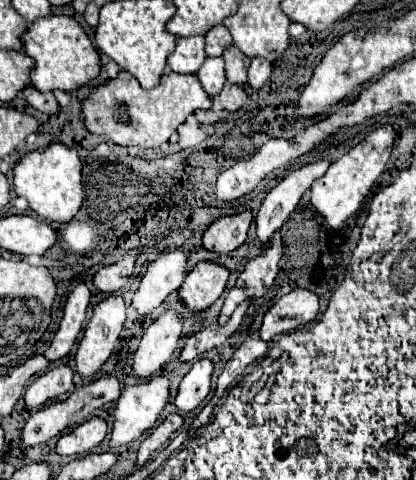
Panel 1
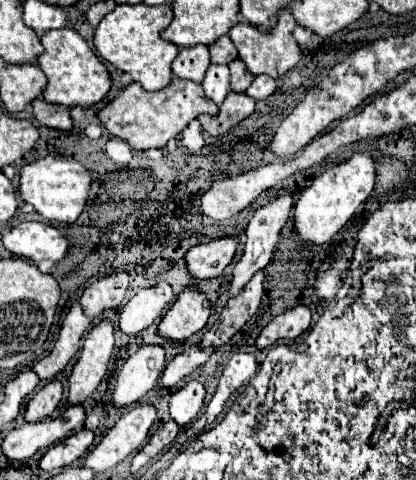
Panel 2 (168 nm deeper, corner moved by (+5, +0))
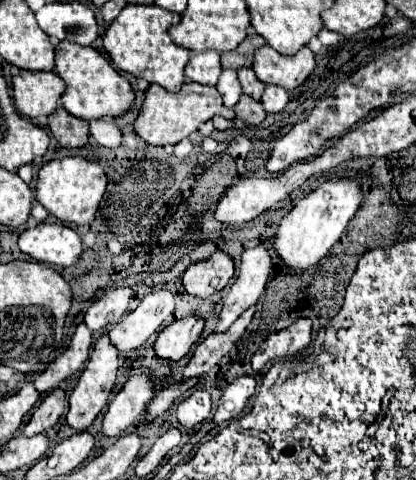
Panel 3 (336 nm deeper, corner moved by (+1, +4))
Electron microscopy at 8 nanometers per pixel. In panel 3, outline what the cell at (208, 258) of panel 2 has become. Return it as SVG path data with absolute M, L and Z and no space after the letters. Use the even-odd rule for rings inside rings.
M217 249L209 259L193 263L183 273L183 287L195 297L209 297L221 291L233 277L233 259L225 251Z

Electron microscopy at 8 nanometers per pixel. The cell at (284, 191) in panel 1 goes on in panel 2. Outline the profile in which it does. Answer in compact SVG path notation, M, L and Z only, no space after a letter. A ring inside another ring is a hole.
M283 193L283 195L277 197L275 201L267 203L265 207L261 207L261 209L257 209L257 211L253 213L253 217L251 217L251 221L249 221L249 225L247 225L247 231L245 231L245 233L247 233L247 241L245 241L243 255L241 255L241 259L237 261L237 265L233 267L233 275L235 275L235 277L231 277L229 297L239 295L239 293L243 291L245 283L247 283L255 273L263 271L265 265L271 261L273 251L275 251L275 245L277 245L277 241L279 241L279 231L283 229L283 225L285 225L287 217L289 217L289 213L291 213L291 209L293 209L293 203L295 203L295 195L293 195L293 193Z

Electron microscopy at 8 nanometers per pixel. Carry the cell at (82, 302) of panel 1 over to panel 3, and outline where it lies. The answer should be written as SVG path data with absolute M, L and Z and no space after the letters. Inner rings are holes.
M79 323L69 347L41 373L33 377L33 383L39 393L49 393L53 391L61 381L71 377L75 371L83 367L83 363L89 357L89 347L93 341L93 333L85 323Z

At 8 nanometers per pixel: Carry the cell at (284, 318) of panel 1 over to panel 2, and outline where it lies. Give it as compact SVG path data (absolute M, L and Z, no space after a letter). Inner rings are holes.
M297 305L291 311L275 317L257 337L257 349L267 349L281 339L297 339L311 325L311 311L305 305Z

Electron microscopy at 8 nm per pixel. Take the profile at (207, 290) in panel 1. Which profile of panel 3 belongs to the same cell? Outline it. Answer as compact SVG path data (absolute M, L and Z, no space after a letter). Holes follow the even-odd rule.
M189 315L167 325L155 341L155 353L161 359L177 361L189 353L189 347L199 339L203 331L203 319L199 315Z

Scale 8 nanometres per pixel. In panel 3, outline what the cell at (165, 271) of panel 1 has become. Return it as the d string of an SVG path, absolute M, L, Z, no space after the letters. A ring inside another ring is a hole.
M155 289L143 297L139 307L127 313L109 331L111 341L119 351L131 351L143 345L151 335L161 331L161 325L173 315L173 293L169 289Z

